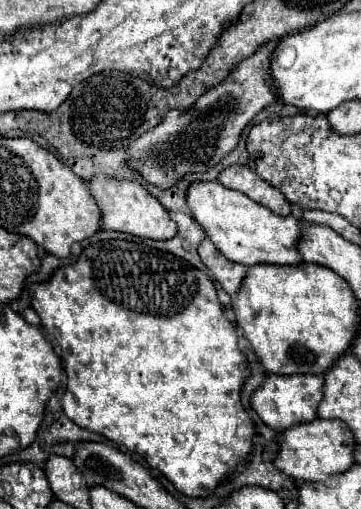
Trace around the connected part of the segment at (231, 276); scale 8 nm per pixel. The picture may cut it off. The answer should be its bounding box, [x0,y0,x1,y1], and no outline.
[198,238,248,296]

